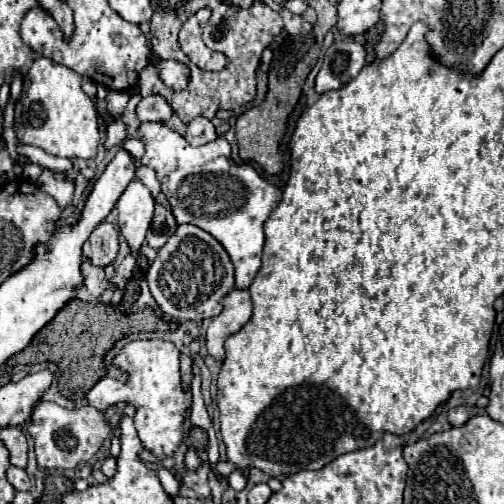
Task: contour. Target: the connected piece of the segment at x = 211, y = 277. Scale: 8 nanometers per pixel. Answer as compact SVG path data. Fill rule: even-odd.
M180 224L176 228L176 232L168 238L168 242L158 250L156 260L150 264L150 268L146 272L146 282L148 282L148 288L154 296L154 300L160 306L160 310L168 318L176 318L182 322L184 320L202 322L204 318L212 318L214 314L218 314L218 310L222 310L220 298L226 296L230 290L234 290L234 266L232 266L226 250L222 248L222 244L212 234L208 234L206 230L202 230L194 224Z

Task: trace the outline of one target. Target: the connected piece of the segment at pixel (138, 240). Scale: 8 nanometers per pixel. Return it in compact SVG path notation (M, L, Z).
M132 180L118 198L116 208L118 208L120 234L126 238L130 250L138 252L140 246L144 244L146 232L152 222L154 198L140 180Z

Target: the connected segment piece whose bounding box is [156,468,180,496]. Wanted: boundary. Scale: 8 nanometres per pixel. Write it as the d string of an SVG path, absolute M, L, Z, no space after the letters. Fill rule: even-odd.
M158 468L156 474L158 474L160 482L162 482L162 488L164 488L168 494L176 496L176 494L178 494L178 488L180 488L180 482L176 480L176 476L174 476L170 470L166 470L166 468Z

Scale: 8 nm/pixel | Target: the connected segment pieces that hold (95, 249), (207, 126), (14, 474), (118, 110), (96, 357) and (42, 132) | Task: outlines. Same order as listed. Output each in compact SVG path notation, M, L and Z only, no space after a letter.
M100 222L90 234L90 238L84 242L82 256L94 262L94 266L104 268L114 262L116 254L118 254L118 232L112 224Z
M198 116L194 118L190 124L188 124L188 130L186 130L186 140L192 144L192 146L202 146L206 142L212 142L216 140L218 134L214 130L214 124L204 118L204 116Z
M10 466L6 470L6 478L8 482L16 488L16 490L30 490L30 480L26 476L26 470L18 468L18 466Z
M114 90L114 92L110 92L108 94L108 108L106 108L106 116L120 116L122 114L122 110L126 108L126 104L128 104L128 100L130 100L130 94L124 90L124 92L120 92L120 90Z
M70 300L34 338L32 342L8 360L8 366L24 366L24 364L42 364L54 362L60 366L60 394L68 398L76 398L72 402L80 402L90 388L106 374L104 370L104 354L124 336L148 330L172 330L174 324L166 324L158 318L150 308L122 314L116 306L106 304L90 304L82 300Z
M36 58L26 72L26 84L16 102L16 138L22 144L32 144L60 158L94 158L98 152L98 110L90 96L80 86L82 76L64 64L50 58Z

